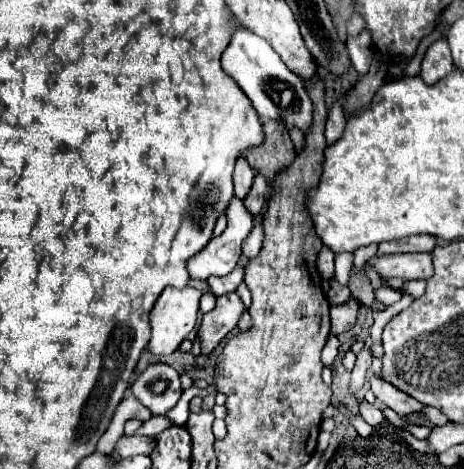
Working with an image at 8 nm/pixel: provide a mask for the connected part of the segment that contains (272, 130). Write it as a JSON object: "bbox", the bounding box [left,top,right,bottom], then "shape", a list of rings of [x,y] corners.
{"bbox":[243,121,295,183],"shape":[[[267,121],[263,123],[263,131],[263,145],[249,149],[243,157],[247,159],[251,169],[261,173],[271,183],[279,171],[293,163],[295,149],[283,121]]]}

